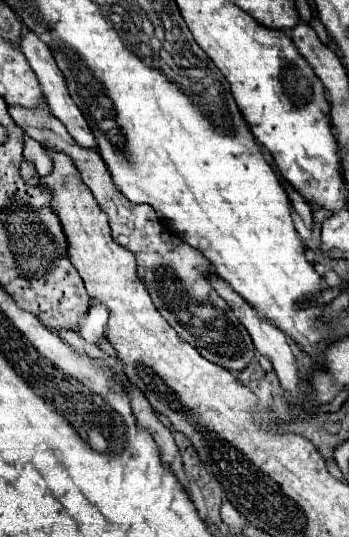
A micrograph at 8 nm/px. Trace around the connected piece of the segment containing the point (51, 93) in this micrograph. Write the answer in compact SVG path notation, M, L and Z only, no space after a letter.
M23 29L23 31L21 31L21 37L19 37L19 49L21 49L23 55L29 59L29 65L33 67L35 75L41 79L41 89L45 91L45 99L47 99L47 103L49 103L51 113L67 127L69 135L71 135L81 147L85 147L85 149L97 149L97 141L95 141L91 129L87 127L87 121L83 119L83 113L81 113L81 111L77 109L77 105L73 103L73 99L71 99L71 95L69 95L69 91L67 91L67 85L65 85L63 73L61 73L61 69L57 67L53 55L51 55L51 49L47 47L47 43L43 43L35 31Z

